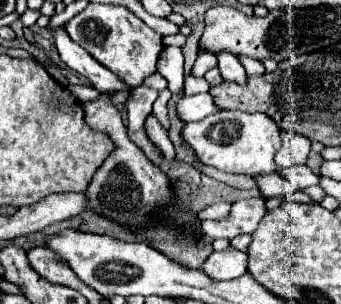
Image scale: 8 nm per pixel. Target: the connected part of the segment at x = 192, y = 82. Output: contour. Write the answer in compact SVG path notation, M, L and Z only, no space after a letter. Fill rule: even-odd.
M191 73L191 75L185 75L185 91L187 91L187 95L209 91L209 83L203 77L195 77Z

